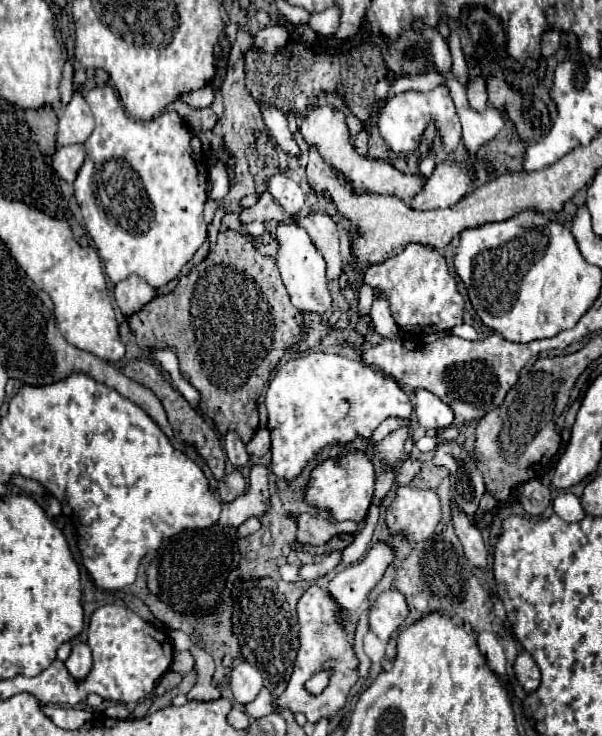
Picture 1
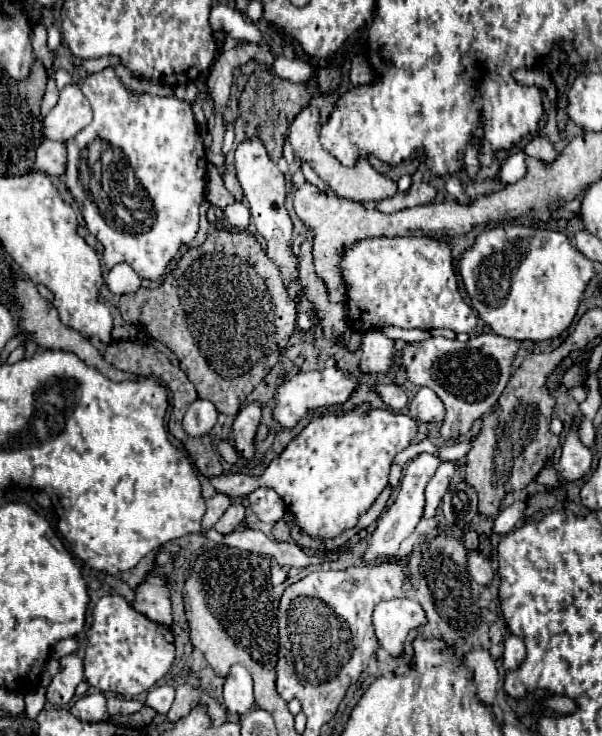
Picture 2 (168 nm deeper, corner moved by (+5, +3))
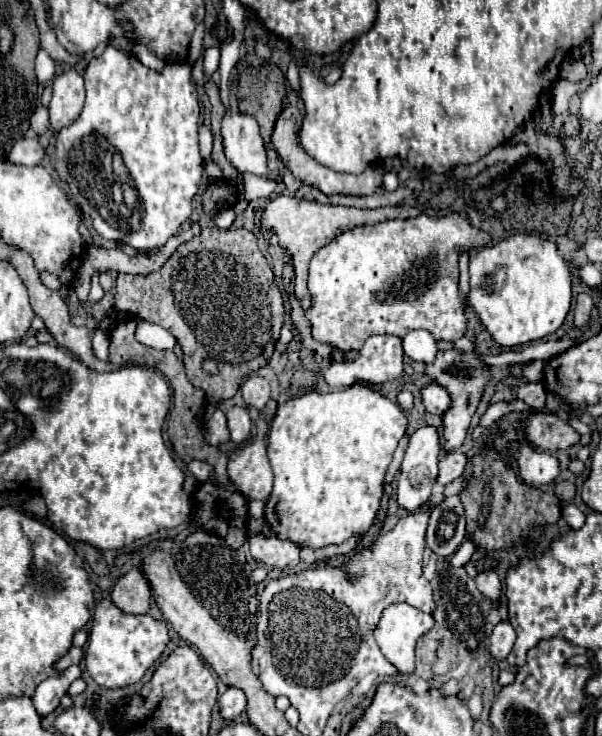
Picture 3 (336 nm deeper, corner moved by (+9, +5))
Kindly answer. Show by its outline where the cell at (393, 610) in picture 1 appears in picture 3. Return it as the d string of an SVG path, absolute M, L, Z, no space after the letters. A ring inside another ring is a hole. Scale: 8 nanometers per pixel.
M392 604L382 612L374 630L374 638L390 664L400 672L414 672L416 640L434 626L432 614L426 614L410 604Z

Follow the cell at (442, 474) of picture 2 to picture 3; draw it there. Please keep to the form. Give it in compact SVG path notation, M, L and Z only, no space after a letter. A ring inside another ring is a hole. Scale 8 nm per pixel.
M454 450L446 452L446 456L440 460L440 474L438 474L436 482L440 486L450 484L452 480L456 480L456 478L462 476L466 464L468 464L468 458L462 452L454 452Z

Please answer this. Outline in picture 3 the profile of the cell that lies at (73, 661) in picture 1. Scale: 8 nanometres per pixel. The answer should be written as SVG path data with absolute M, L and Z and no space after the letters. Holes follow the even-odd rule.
M70 666L64 672L60 672L58 676L50 676L44 682L40 682L32 696L32 702L38 710L38 714L46 716L46 714L54 712L58 708L62 696L68 694L68 686L78 678L80 678L80 666Z

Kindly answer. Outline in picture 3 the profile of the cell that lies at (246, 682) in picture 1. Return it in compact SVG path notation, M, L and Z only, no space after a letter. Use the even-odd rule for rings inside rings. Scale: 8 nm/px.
M228 686L224 694L220 694L218 698L218 706L220 706L220 716L224 720L234 720L236 716L240 716L246 710L246 694L242 690L238 690L236 686Z

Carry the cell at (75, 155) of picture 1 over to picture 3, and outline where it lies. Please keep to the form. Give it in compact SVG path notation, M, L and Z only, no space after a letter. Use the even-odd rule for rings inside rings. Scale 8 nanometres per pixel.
M22 138L14 144L8 160L22 166L38 166L44 158L44 146L38 142L38 138Z

